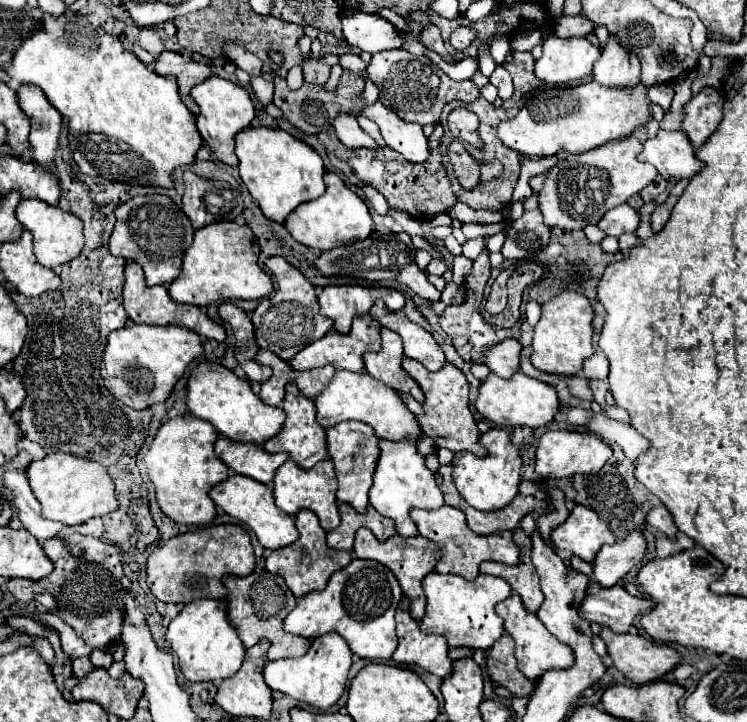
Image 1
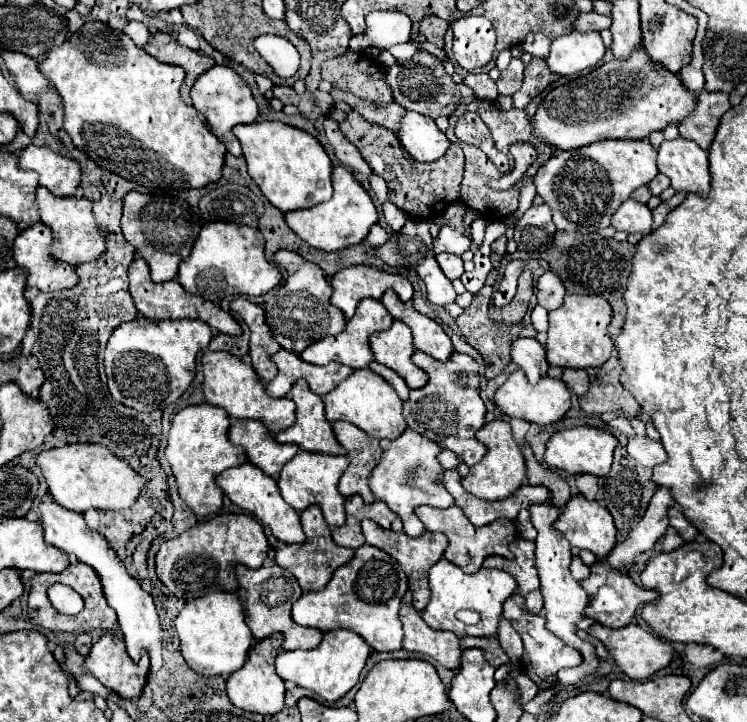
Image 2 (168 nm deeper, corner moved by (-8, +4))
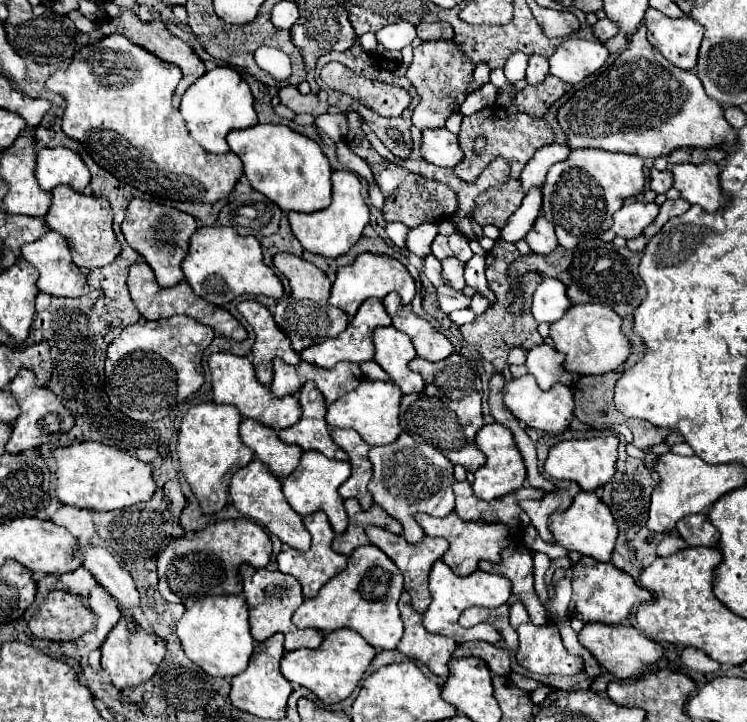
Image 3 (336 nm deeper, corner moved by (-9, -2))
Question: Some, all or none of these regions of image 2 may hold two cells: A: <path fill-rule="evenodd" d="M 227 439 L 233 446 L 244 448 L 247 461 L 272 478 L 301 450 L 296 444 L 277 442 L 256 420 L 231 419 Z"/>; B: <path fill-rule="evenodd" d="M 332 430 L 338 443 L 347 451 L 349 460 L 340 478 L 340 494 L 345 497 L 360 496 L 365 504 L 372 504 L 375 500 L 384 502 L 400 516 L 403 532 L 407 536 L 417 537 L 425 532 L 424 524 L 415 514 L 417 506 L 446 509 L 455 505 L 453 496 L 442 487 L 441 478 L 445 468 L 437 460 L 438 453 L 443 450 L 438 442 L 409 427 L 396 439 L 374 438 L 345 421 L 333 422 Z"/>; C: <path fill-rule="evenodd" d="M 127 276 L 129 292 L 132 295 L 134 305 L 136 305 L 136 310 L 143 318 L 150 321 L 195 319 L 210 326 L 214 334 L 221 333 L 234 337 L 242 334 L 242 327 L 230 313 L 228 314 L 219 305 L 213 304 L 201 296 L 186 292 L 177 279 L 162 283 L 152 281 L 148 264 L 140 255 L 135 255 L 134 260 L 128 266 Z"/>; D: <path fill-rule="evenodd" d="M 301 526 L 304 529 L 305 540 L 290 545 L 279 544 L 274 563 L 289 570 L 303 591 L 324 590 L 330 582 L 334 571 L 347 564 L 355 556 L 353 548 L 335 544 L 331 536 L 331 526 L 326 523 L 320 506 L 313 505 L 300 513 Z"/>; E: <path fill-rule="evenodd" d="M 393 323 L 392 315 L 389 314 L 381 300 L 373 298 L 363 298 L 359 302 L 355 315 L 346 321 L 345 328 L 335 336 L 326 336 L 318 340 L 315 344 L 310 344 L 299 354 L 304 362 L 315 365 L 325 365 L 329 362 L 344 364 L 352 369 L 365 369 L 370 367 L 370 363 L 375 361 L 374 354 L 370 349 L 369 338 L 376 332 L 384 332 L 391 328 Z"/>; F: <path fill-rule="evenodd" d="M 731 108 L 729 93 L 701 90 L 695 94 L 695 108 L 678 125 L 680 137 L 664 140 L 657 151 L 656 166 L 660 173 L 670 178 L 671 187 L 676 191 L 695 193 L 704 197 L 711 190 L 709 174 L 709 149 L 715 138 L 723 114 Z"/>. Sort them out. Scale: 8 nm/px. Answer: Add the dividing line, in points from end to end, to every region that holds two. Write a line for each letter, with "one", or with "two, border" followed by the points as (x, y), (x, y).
A: one
B: two, border (380, 439), (381, 457), (368, 476), (371, 493), (376, 499)
C: one
D: one
E: one
F: two, border (680, 137), (691, 139), (708, 151)

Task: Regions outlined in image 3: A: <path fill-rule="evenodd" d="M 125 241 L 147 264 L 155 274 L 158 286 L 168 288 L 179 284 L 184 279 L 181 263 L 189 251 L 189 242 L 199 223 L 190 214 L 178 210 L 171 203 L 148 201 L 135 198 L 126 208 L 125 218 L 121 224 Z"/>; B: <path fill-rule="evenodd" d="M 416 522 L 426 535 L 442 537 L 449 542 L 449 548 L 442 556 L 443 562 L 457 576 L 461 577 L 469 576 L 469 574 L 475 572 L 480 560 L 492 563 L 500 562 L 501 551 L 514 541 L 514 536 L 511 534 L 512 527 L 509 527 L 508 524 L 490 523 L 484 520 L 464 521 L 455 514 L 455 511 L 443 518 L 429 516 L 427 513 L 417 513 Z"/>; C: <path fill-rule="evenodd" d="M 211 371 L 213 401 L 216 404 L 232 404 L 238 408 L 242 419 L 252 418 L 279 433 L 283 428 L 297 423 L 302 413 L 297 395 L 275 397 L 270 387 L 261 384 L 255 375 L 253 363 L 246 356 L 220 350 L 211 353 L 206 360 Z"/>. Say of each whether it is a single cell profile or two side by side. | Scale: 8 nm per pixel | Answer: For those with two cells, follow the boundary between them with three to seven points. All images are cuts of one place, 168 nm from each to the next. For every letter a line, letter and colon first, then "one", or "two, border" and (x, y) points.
A: one
B: one
C: one

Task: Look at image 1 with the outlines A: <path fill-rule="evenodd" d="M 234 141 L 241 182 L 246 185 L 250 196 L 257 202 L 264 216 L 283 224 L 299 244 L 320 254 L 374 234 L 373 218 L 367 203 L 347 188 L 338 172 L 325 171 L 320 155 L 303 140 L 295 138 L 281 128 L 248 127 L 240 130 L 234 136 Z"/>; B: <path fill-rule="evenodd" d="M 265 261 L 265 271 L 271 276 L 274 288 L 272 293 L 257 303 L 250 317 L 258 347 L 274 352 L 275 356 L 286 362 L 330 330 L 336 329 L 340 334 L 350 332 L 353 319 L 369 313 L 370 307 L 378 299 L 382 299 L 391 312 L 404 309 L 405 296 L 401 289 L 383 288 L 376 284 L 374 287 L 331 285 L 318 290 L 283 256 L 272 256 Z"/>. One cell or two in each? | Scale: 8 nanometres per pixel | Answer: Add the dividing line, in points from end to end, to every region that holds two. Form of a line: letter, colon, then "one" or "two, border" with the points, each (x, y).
A: two, border (325, 171), (322, 177), (323, 193), (315, 199), (301, 203), (283, 223)
B: two, border (318, 290), (318, 310), (332, 321), (333, 328)

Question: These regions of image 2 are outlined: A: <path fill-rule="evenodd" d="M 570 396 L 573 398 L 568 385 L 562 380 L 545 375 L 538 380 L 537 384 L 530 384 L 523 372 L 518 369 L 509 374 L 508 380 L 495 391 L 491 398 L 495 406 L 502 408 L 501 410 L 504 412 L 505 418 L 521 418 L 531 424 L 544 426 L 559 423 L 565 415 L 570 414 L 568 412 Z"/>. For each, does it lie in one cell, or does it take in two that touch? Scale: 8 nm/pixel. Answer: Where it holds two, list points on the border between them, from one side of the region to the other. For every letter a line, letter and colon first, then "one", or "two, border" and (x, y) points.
A: one

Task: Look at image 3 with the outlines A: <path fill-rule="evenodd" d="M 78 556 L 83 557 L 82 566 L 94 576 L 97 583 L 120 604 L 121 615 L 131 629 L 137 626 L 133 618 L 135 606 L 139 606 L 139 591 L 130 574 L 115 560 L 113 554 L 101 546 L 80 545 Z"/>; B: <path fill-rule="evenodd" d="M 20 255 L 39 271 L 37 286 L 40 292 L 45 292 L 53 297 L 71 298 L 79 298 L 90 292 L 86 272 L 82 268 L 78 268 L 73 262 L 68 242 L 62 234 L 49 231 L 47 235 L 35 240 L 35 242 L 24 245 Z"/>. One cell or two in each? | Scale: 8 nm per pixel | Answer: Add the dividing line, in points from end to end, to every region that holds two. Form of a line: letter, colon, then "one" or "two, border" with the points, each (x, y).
A: one
B: one

